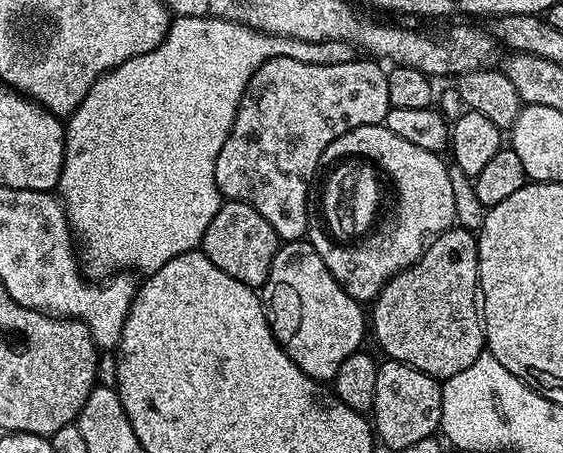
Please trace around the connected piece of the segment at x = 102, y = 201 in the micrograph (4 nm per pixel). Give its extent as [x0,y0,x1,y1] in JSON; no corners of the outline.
[57,17,357,279]

